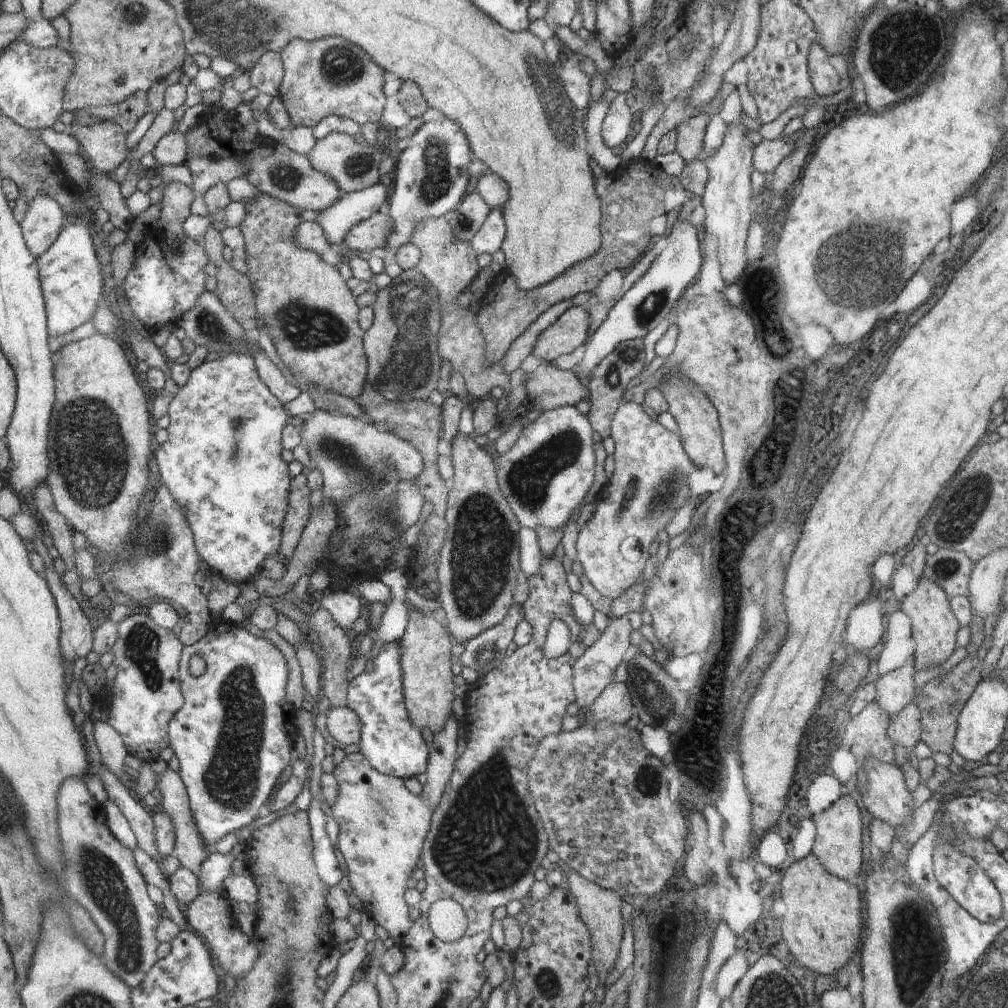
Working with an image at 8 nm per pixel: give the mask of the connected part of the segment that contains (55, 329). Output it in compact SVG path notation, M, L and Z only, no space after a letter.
M66 221L54 244L37 258L50 338L62 336L90 321L104 298L102 272L92 232L78 221Z

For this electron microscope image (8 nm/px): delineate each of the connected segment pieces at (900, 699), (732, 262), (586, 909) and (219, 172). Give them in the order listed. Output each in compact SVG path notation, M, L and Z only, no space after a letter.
M909 656L904 666L882 675L875 686L877 695L875 700L886 715L893 717L898 714L908 703L914 701L915 658Z
M740 116L738 125L728 125L718 152L704 162L708 168L709 180L703 194L702 204L707 217L702 233L709 233L710 237L715 238L715 255L726 286L736 283L746 268L745 242L754 215L754 196L751 185L751 174L755 170L752 162L754 145L746 136L747 131Z
M570 869L563 872L568 878L568 890L577 900L579 915L589 928L593 960L599 977L598 982L604 986L607 974L612 970L614 962L616 962L620 950L620 942L622 942L624 920L622 919L620 908L623 895L618 894L615 890L605 889L596 883L590 882L575 870Z
M193 157L188 160L186 166L188 166L190 174L192 175L192 184L190 188L192 188L194 194L198 196L203 196L205 192L211 192L213 186L218 183L226 184L236 177L242 177L245 173L245 169L232 158L216 160L205 159L204 157Z

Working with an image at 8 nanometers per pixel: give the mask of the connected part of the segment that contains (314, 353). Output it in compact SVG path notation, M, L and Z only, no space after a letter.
M258 192L258 195L256 202L245 204L247 215L238 228L246 243L249 268L246 276L256 289L254 299L259 312L258 328L268 327L268 335L278 355L294 375L302 391L307 392L307 386L314 383L356 400L367 380L367 356L363 347L365 332L359 325L356 298L334 265L323 262L320 255L302 250L293 243L294 229L303 222L297 214L301 211L266 193Z

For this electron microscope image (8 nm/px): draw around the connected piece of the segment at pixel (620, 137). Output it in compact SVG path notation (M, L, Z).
M619 93L611 102L601 126L601 137L607 147L624 146L633 135L638 113L626 105L626 93Z

